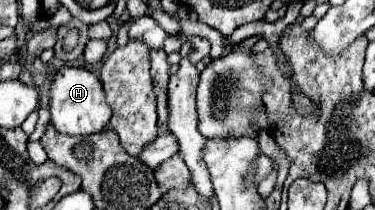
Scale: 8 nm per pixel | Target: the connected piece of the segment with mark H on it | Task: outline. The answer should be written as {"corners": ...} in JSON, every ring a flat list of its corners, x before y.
{"corners":[[62,66,52,80,50,88,50,114,52,114,52,126,60,134,94,134,102,132,106,124,110,122,112,108,106,102,102,82,98,76,86,68,80,66]]}

